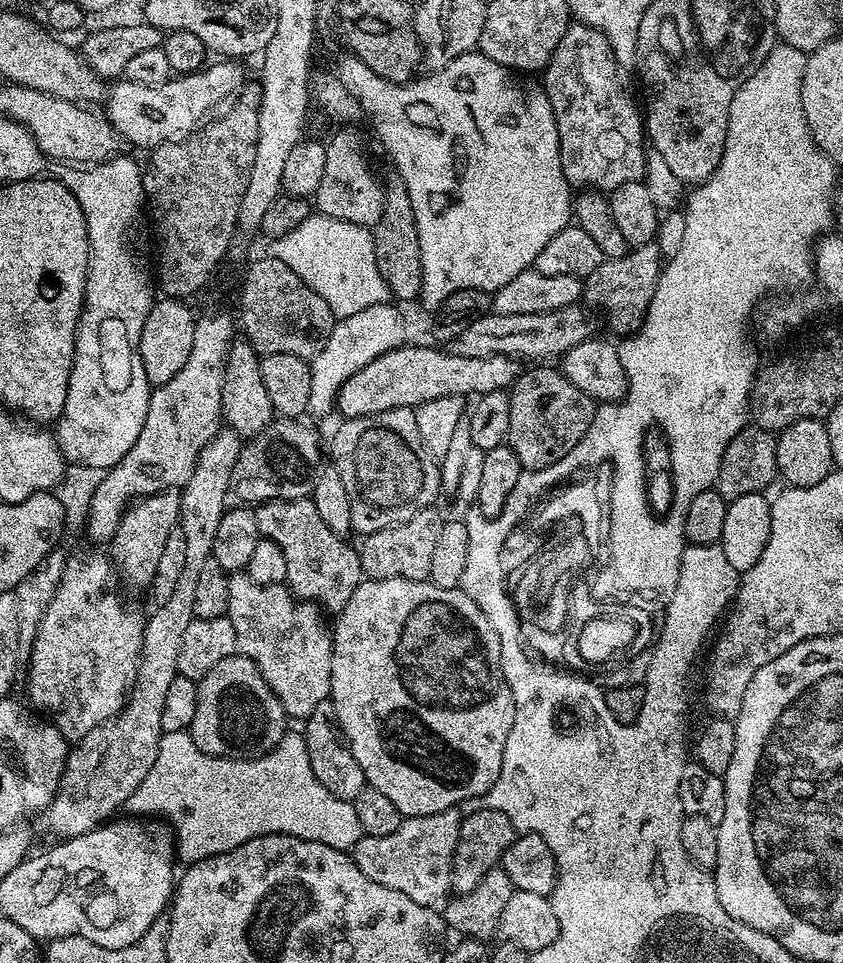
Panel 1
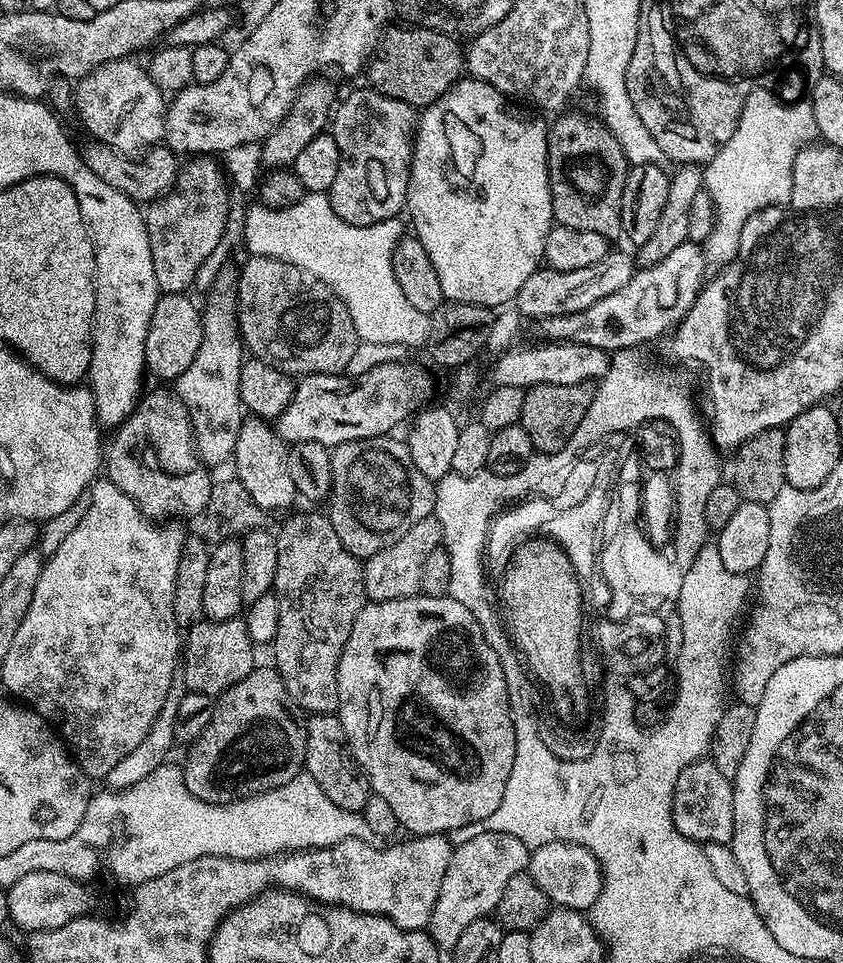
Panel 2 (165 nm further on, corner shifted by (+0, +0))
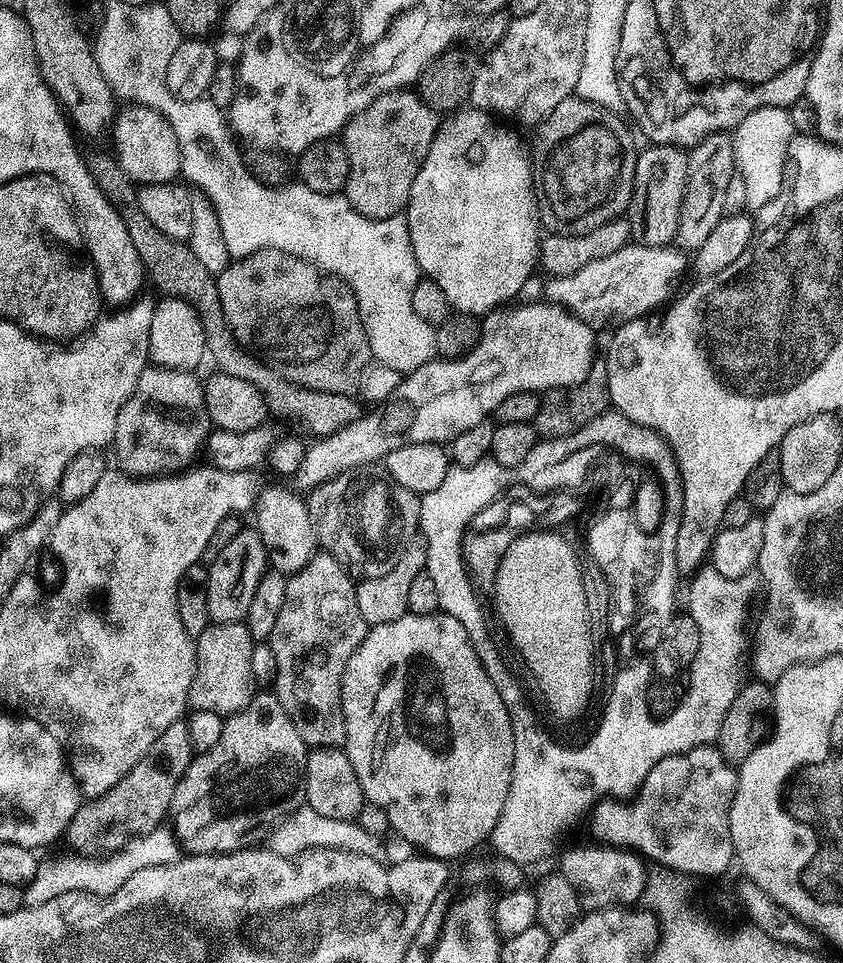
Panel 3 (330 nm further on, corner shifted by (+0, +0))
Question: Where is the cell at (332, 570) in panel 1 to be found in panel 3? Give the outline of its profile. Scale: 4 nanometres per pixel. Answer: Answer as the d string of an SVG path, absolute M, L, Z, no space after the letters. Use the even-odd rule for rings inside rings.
M326 551L313 553L306 567L287 577L285 601L278 614L274 630L268 639L276 656L276 678L272 684L275 696L291 716L299 736L309 747L339 747L345 738L345 718L341 708L341 682L346 662L364 641L370 625L359 613L356 584L344 569Z

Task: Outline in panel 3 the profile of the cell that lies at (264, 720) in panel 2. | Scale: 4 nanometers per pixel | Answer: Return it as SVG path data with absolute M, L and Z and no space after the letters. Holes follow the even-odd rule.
M268 690L261 692L264 692L261 696L260 693L253 695L252 701L245 708L233 712L231 716L225 719L222 726L222 735L218 737L218 742L214 742L214 746L210 746L208 752L193 755L186 774L180 779L178 786L174 786L174 798L172 799L170 809L170 828L185 853L197 856L212 856L216 852L240 852L244 848L259 845L271 833L275 825L279 824L285 816L289 816L290 813L296 811L297 808L305 803L302 781L310 748L305 744L303 738L299 736L299 732L295 728L290 714L283 708L282 702L279 701L278 697Z

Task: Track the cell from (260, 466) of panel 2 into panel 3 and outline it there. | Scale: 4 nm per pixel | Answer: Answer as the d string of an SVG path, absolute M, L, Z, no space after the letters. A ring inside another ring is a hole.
M261 487L254 505L255 512L254 527L260 533L264 549L268 552L269 565L285 574L293 574L306 567L317 551L318 541L305 497L295 496L288 488Z

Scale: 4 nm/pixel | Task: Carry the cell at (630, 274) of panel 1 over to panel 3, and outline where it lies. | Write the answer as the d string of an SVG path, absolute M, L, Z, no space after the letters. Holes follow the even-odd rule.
M716 132L688 152L688 181L682 210L678 214L675 247L692 254L702 246L702 242L706 242L706 238L710 238L710 234L714 234L714 226L718 226L718 222L725 217L726 186L735 175L736 155L732 136L728 132Z

